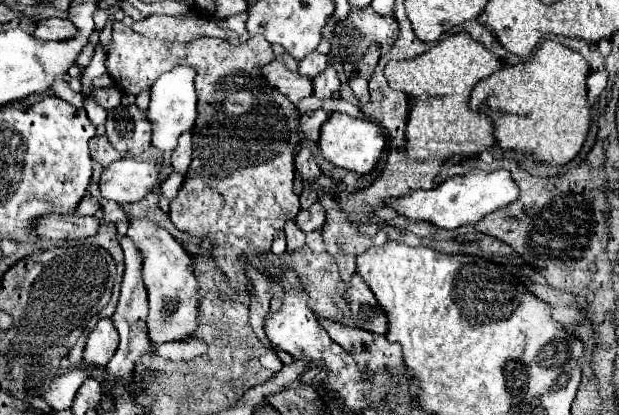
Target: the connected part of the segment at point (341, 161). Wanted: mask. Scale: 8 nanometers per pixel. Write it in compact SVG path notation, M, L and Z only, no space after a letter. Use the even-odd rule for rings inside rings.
M331 114L329 120L321 128L323 136L319 138L319 152L325 160L335 164L337 168L351 170L357 174L369 174L373 166L379 162L379 156L385 146L383 132L371 120L355 120L347 114Z

